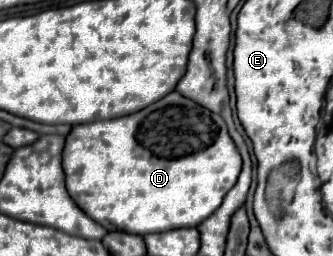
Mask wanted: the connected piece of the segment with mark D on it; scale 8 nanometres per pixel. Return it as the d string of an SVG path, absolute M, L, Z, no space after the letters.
M170 92L136 114L74 126L66 138L62 166L72 200L76 200L92 220L106 230L144 236L150 232L196 226L200 220L206 220L220 206L220 200L224 200L224 192L236 184L242 158L234 140L228 136L222 116L178 92Z

